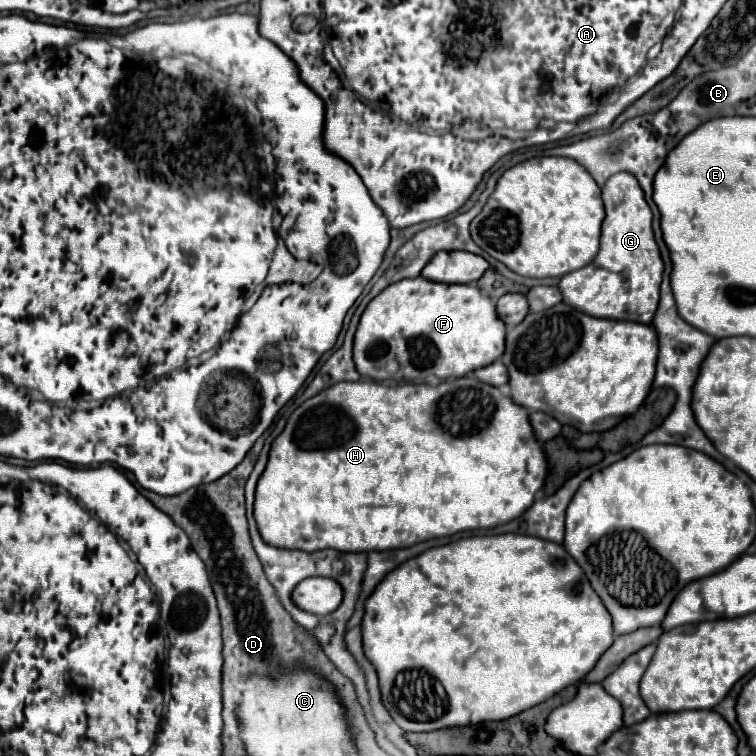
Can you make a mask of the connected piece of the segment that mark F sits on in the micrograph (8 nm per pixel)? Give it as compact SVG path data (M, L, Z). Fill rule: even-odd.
M423 276L417 278L405 278L401 282L395 282L387 286L379 296L375 296L369 306L365 308L359 328L355 332L355 344L353 344L353 360L357 366L357 372L363 376L369 376L373 380L411 380L421 382L427 376L437 378L459 378L467 372L479 370L493 360L501 358L505 352L505 322L497 316L495 304L481 294L477 286L469 284L441 284L431 282ZM397 362L397 372L389 374L387 364Z

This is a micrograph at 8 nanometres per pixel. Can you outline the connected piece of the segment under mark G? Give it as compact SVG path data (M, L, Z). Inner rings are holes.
M617 172L607 180L607 184L603 186L603 202L607 216L603 220L599 254L585 268L569 272L561 278L559 288L563 294L563 302L595 318L615 318L649 324L659 304L659 286L663 276L663 260L651 228L651 208L637 178L629 172ZM617 274L623 276L625 290L617 290Z

